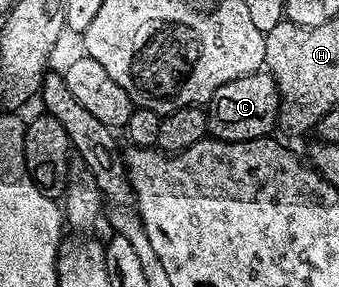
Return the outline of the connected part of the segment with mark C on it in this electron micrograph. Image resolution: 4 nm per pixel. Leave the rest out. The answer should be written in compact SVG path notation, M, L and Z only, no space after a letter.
M267 72L248 74L231 84L223 84L219 92L207 103L209 134L220 142L246 142L264 138L274 133L278 125L277 113L281 107L281 97L275 80Z

